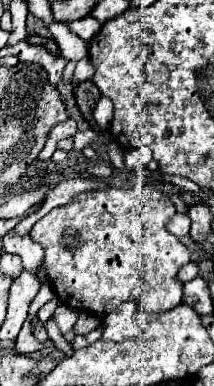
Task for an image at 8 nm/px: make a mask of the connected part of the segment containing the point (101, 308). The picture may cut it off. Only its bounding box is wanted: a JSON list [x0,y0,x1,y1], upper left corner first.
[30,186,190,316]

